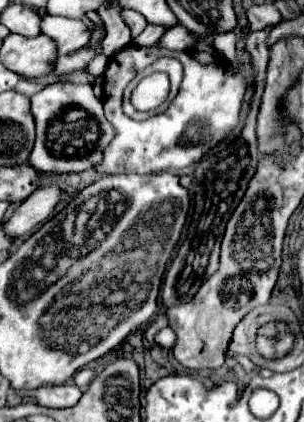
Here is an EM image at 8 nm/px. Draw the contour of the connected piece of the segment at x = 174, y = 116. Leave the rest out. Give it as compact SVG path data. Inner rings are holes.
M129 46L123 52L117 52L105 72L103 82L103 108L107 120L115 128L115 136L109 146L103 150L103 158L95 164L97 174L159 174L159 172L179 172L197 162L203 152L221 142L239 120L241 102L245 94L247 80L235 74L235 64L219 60L217 66L203 66L191 58L187 50L171 52L161 46L139 48ZM169 56L177 58L183 64L185 76L175 96L175 102L161 112L143 122L131 120L125 116L123 104L123 84L129 84L141 70L145 70L155 60Z

